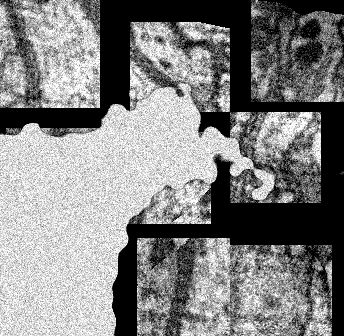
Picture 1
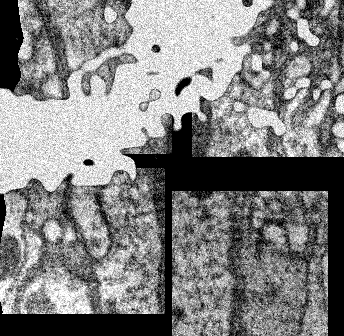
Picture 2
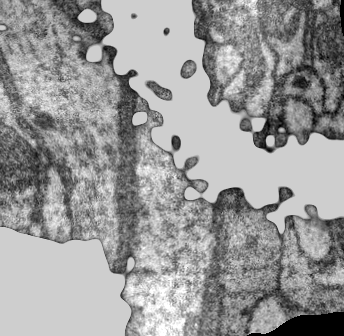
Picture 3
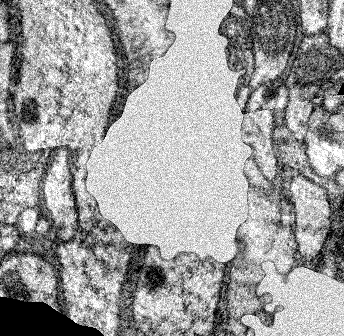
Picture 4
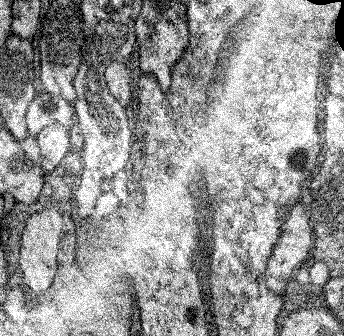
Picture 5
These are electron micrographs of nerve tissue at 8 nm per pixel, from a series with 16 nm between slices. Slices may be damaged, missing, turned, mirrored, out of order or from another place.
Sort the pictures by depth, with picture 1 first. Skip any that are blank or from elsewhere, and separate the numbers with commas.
1, 3, 2, 5, 4

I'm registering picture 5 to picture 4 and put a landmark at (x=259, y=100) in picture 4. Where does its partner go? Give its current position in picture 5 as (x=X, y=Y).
(x=59, y=115)

